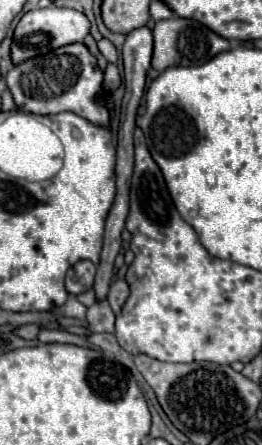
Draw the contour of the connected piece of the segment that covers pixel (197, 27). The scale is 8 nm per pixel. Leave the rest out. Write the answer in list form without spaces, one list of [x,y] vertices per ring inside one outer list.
[[[170,18],[170,20],[160,20],[156,22],[154,30],[154,54],[152,54],[152,68],[158,72],[164,72],[170,66],[200,66],[212,60],[218,52],[224,52],[230,48],[230,42],[204,24],[196,20],[186,20],[186,18]]]

